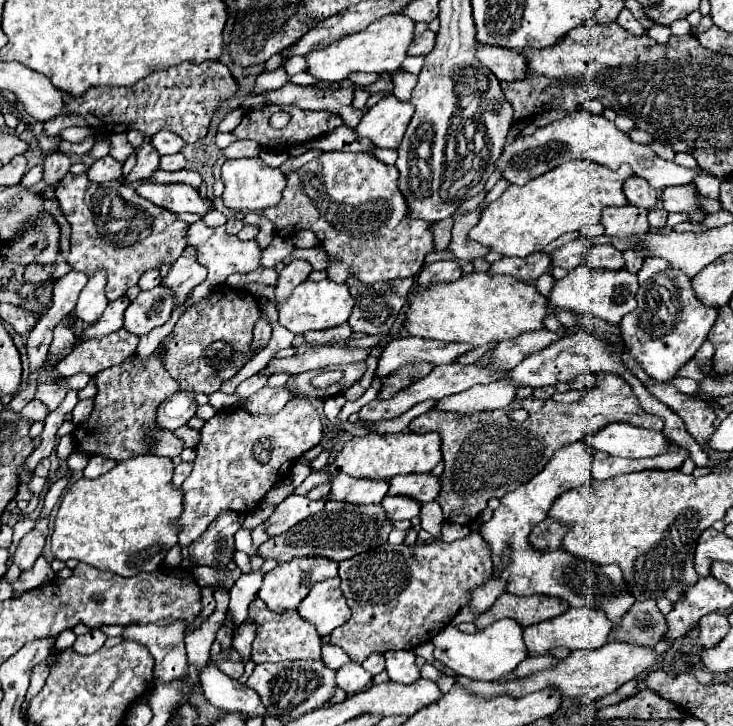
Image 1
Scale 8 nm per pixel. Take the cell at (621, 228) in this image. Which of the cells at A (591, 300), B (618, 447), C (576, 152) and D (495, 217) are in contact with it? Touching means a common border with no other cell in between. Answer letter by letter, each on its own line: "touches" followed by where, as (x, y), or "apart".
A: apart
B: apart
C: apart
D: touches (610, 206)

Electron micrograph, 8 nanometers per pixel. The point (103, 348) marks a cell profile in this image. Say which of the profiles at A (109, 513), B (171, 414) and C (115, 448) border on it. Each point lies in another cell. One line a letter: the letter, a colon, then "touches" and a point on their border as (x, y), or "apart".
A: apart
B: apart
C: touches (113, 365)

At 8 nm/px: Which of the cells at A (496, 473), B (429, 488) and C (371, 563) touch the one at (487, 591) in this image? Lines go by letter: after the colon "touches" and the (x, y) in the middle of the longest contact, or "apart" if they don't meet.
A: apart
B: apart
C: touches (480, 585)

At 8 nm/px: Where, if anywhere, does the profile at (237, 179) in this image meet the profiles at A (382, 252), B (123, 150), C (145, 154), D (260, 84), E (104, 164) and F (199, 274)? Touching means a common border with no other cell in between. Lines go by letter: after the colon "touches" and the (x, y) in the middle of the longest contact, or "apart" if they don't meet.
A: touches (281, 195)
B: apart
C: apart
D: apart
E: apart
F: apart

